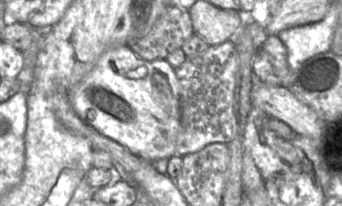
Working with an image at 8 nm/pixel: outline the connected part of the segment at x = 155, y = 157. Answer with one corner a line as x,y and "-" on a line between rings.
128,44
107,49
83,79
69,90
74,112
99,133
116,141
143,160
154,163
176,155
181,126
180,84
176,70
167,59
146,61

